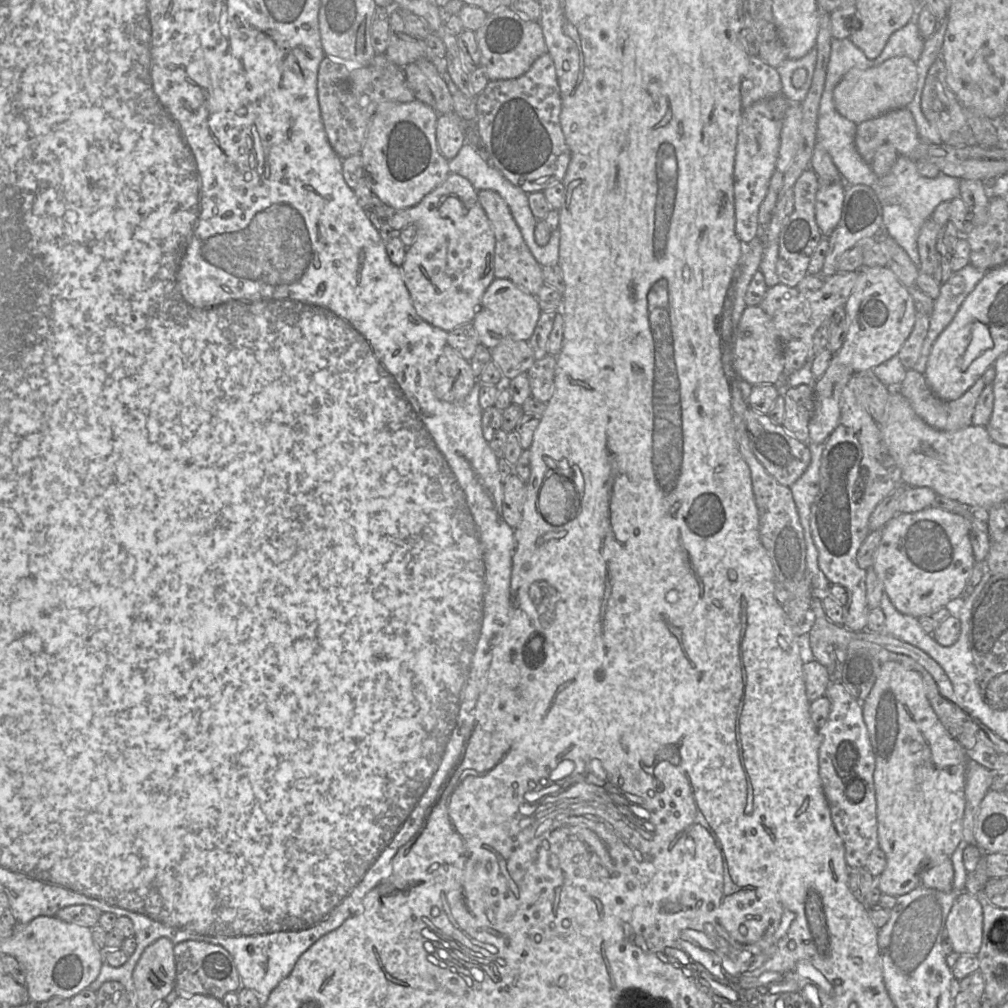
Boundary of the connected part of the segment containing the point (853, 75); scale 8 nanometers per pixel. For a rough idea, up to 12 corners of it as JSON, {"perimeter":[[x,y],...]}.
{"perimeter":[[893,57],[850,69],[835,86],[840,115],[858,125],[906,108],[916,62]]}

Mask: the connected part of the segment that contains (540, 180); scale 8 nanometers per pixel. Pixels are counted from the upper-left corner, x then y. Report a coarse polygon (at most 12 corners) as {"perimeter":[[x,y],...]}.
{"perimeter":[[548,52],[476,97],[487,161],[527,194],[571,152]]}

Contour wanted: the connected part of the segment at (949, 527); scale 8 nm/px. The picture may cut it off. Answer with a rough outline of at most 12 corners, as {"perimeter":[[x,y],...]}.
{"perimeter":[[930,506],[882,528],[872,568],[918,619],[963,596],[964,518]]}

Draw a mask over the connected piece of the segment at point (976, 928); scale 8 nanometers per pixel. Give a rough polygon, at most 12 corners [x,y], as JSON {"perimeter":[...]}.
{"perimeter":[[960,894],[946,920],[953,952],[976,956],[983,909]]}

